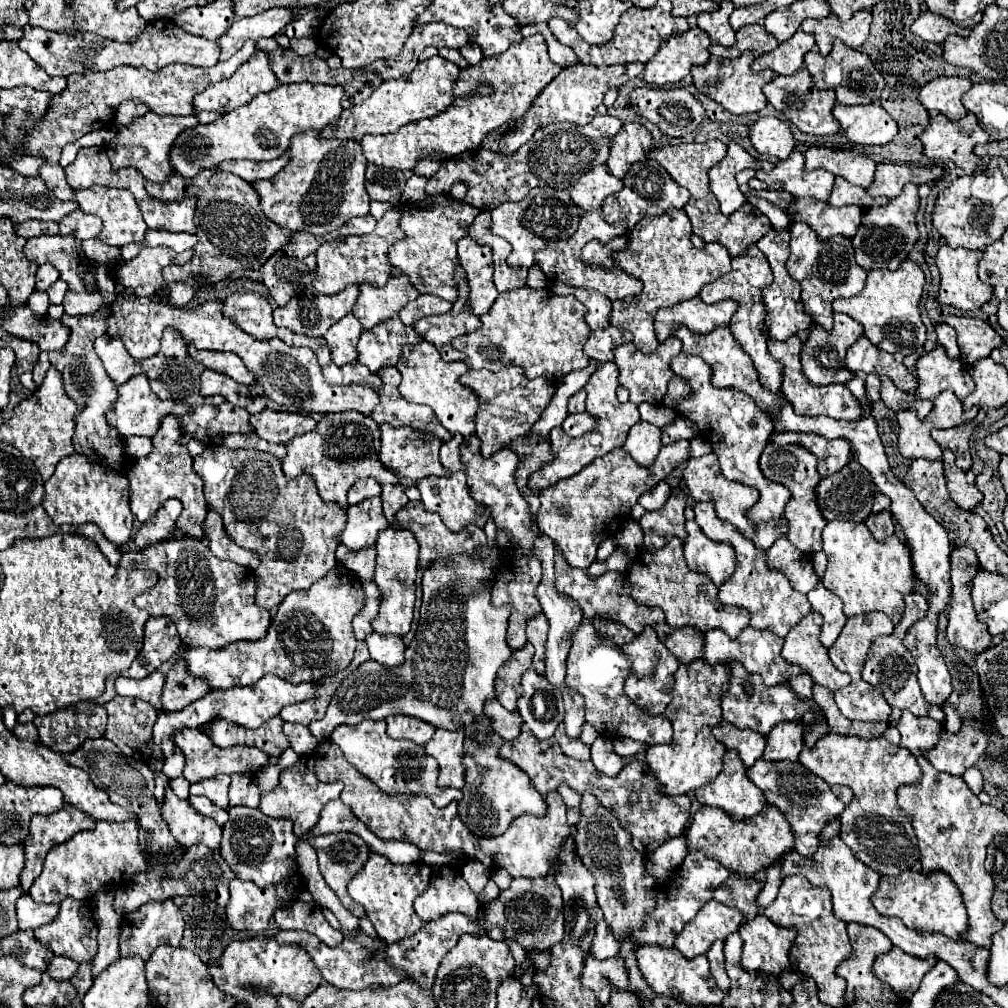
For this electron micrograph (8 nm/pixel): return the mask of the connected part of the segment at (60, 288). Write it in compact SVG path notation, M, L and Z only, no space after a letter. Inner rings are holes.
M56 280L56 282L54 282L46 292L48 292L48 296L50 296L50 302L52 302L52 304L62 304L66 290L68 290L68 286L66 286L62 280Z

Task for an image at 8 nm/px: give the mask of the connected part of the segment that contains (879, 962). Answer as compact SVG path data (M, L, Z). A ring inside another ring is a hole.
M892 948L876 958L874 972L880 980L890 984L894 992L900 992L908 998L918 990L920 980L936 962L936 958L916 958L900 948Z

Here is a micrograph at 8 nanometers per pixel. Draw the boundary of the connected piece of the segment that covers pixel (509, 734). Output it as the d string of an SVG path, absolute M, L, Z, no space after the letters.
M494 700L488 702L488 706L484 708L484 712L492 718L492 728L504 738L504 740L512 740L522 732L522 724L524 720L520 718L520 714L514 710L506 710L500 704L496 704Z

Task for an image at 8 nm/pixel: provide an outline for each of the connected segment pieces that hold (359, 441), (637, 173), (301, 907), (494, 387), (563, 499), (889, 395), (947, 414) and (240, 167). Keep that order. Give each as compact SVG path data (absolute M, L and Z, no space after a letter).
M352 410L350 412L340 412L340 414L326 414L318 422L316 430L292 438L288 442L288 446L286 446L286 450L288 450L288 454L282 460L284 476L288 480L294 480L300 474L308 474L316 482L316 488L318 488L318 494L320 494L322 500L338 502L340 506L346 508L348 506L346 494L348 494L350 486L354 484L354 480L364 478L364 476L372 476L372 478L376 478L382 484L384 516L386 516L386 520L390 524L394 522L394 514L402 506L406 506L406 502L408 502L398 476L394 472L386 470L378 462L378 454L380 454L380 428L366 414L352 412Z
M650 158L642 162L634 162L622 182L624 182L624 188L604 200L602 212L604 212L606 222L610 224L624 220L628 230L632 230L632 226L636 226L642 218L652 218L672 208L684 208L684 204L690 198L690 192L678 186L674 178L664 170L664 166L660 166L656 160L650 160Z
M296 900L290 908L278 908L274 914L280 930L304 930L318 936L328 946L338 946L342 942L342 932L334 930L322 916L318 904Z
M506 366L498 372L468 370L460 382L470 386L480 398L480 408L476 414L476 436L480 438L480 452L486 458L496 450L508 448L514 438L528 434L556 392L556 386L546 378L524 378L524 372L518 366Z
M678 440L674 444L668 444L668 446L662 446L656 462L650 466L650 468L644 468L644 466L638 466L624 448L616 448L612 452L608 452L606 456L594 460L592 464L588 464L584 470L580 470L578 474L566 478L566 480L560 480L556 482L554 486L546 488L540 492L540 510L538 510L538 526L540 530L550 536L554 540L556 546L560 546L566 562L574 568L588 568L594 560L596 560L596 550L598 550L598 544L604 540L604 538L612 538L616 536L616 532L620 530L620 526L630 518L630 510L632 506L638 502L638 498L652 490L660 480L664 480L670 470L674 466L678 466L680 462L688 460L690 458L690 442L688 440Z
M880 378L882 380L882 388L880 388L880 394L882 394L882 400L888 408L900 412L900 410L906 410L910 408L910 404L914 402L914 394L910 392L904 392L904 390L898 390L894 386L894 382L890 378Z
M944 390L936 400L934 400L934 408L932 408L932 422L934 428L954 428L962 422L968 422L976 416L978 406L972 406L970 410L962 408L962 402L956 398L956 394L952 394L950 390Z
M284 154L282 158L270 160L270 162L250 162L250 160L228 160L222 162L216 170L220 172L230 172L246 182L256 182L260 178L272 178L278 170L284 168L284 164L288 162L288 154Z

